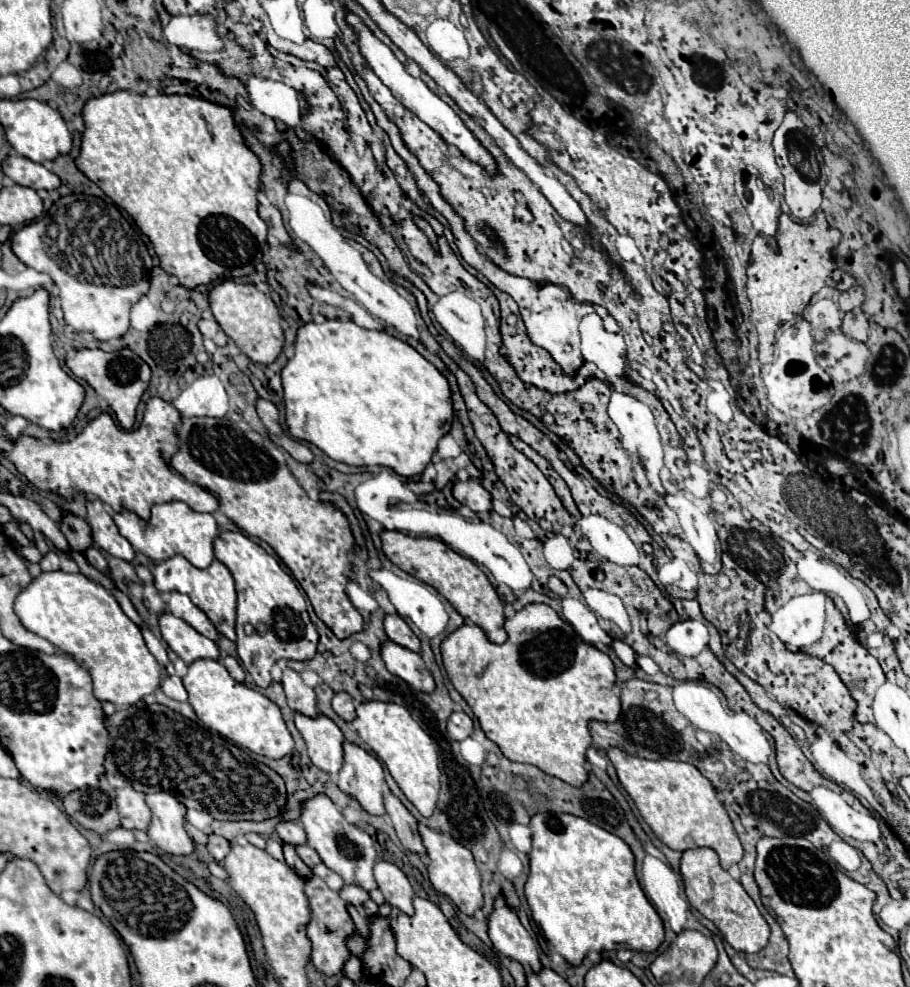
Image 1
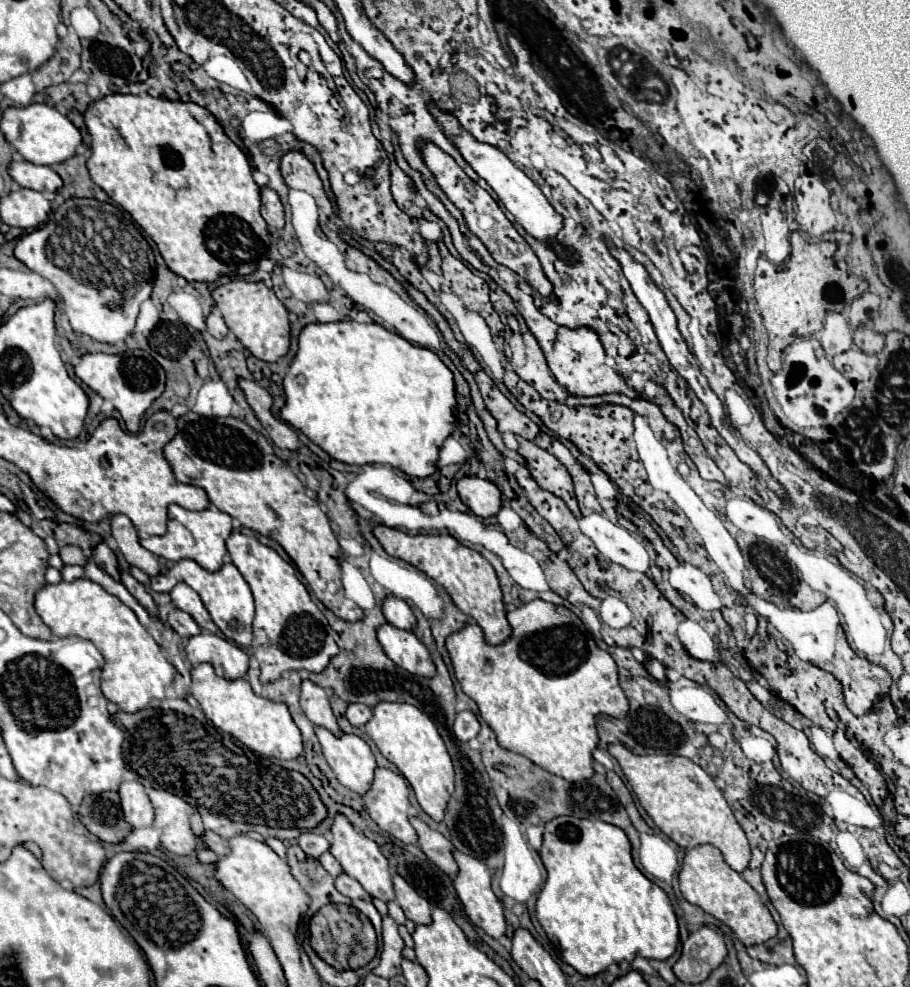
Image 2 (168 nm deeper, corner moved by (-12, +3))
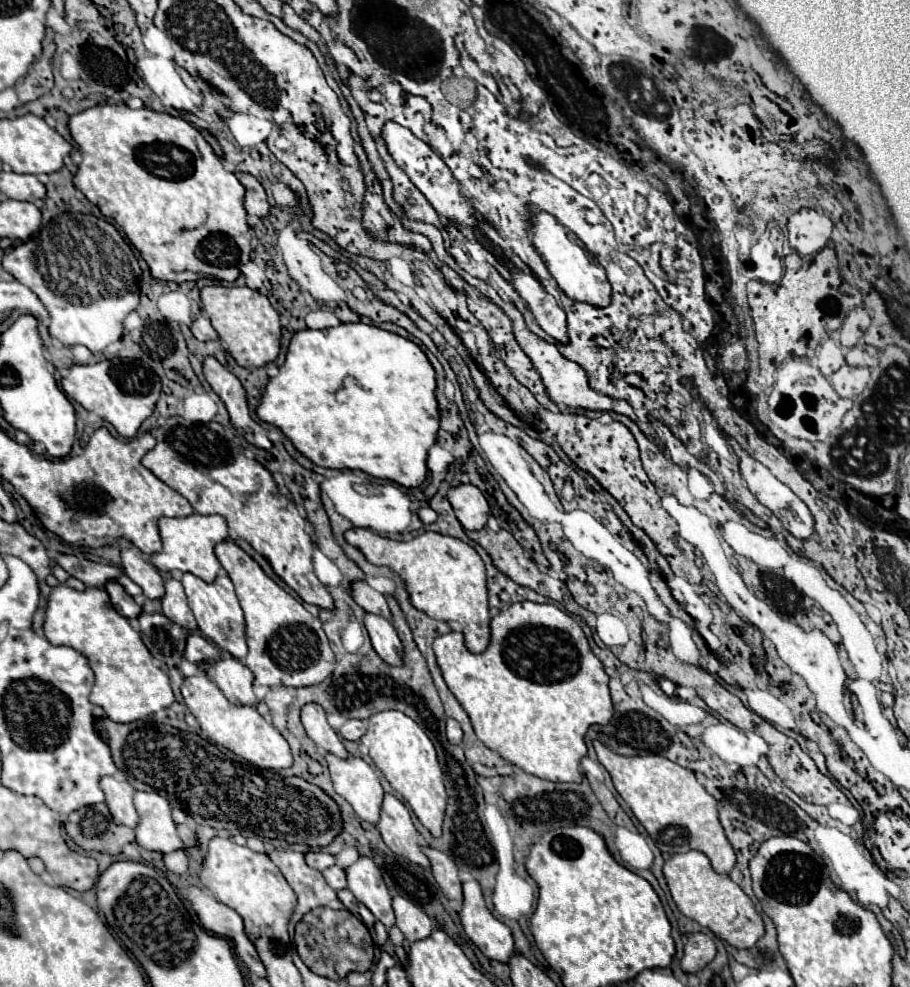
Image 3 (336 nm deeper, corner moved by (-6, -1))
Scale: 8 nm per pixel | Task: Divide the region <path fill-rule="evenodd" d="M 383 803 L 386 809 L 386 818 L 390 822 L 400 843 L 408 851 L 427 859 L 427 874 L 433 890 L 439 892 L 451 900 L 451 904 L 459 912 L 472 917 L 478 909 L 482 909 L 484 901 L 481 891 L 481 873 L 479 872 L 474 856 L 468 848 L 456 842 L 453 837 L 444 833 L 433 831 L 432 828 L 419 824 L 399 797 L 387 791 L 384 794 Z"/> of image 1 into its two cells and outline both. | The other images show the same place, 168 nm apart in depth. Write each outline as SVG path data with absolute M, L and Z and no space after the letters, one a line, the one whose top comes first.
M389 791L384 794L383 803L386 809L386 818L395 829L401 845L408 851L427 859L427 852L422 843L417 819L400 802L399 797L394 796Z
M418 824L418 828L427 852L427 874L433 890L449 898L459 912L472 917L478 909L482 909L484 901L481 891L481 873L471 851L456 842L453 837L433 831L428 826Z

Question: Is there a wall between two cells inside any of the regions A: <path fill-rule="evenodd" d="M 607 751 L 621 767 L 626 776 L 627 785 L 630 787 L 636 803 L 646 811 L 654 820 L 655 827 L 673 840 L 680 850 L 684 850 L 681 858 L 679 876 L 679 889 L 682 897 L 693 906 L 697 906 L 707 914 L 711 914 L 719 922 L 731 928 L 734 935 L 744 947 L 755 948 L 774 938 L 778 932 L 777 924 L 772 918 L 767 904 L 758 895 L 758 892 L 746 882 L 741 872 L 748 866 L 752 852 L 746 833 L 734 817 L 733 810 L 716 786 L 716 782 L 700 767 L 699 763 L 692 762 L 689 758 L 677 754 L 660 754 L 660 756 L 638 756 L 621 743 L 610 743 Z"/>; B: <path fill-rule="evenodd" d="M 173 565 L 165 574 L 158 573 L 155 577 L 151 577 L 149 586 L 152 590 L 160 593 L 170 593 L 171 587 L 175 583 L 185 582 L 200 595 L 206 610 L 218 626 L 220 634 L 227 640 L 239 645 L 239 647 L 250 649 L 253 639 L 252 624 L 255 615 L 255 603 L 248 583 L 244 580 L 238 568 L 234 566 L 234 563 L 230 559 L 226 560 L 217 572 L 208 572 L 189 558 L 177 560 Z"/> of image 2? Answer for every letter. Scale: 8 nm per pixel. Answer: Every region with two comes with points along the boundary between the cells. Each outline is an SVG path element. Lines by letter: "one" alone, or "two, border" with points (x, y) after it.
A: two, border (684, 851), (701, 843), (711, 843), (721, 853), (723, 859), (740, 873)
B: one

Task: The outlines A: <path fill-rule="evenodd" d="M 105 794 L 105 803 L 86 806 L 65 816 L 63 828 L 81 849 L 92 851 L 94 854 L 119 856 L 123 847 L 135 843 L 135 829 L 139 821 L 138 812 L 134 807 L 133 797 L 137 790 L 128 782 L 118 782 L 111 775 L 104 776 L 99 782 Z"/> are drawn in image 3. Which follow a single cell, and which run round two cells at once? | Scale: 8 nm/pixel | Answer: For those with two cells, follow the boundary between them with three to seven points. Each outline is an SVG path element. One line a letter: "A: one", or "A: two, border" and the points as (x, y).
A: two, border (105, 802), (111, 818), (117, 824), (126, 825), (134, 829)

